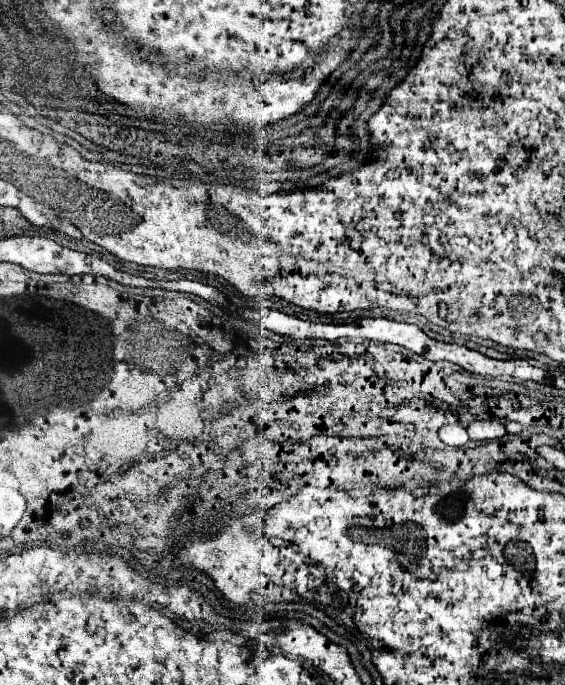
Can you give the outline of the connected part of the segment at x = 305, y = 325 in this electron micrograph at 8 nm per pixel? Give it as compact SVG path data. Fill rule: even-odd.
M270 311L266 319L260 321L260 325L284 339L310 339L310 321L288 317L278 311Z

